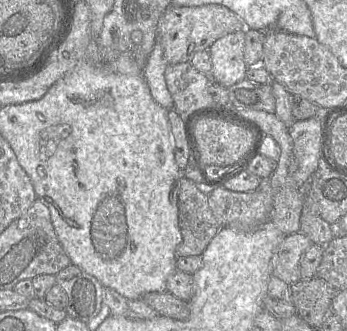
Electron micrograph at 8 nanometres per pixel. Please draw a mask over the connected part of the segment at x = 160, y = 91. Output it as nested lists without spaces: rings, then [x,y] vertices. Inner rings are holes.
[[[156,36],[153,49],[143,68],[143,76],[154,100],[162,107],[170,110],[174,107],[174,101],[165,81],[164,74],[167,65]]]

